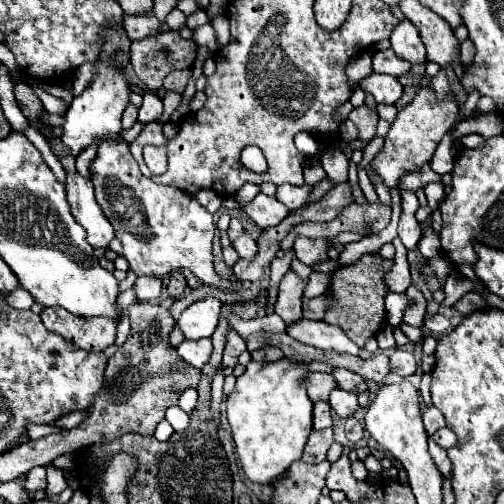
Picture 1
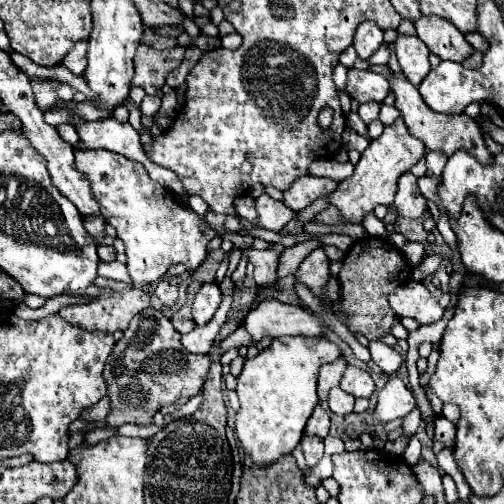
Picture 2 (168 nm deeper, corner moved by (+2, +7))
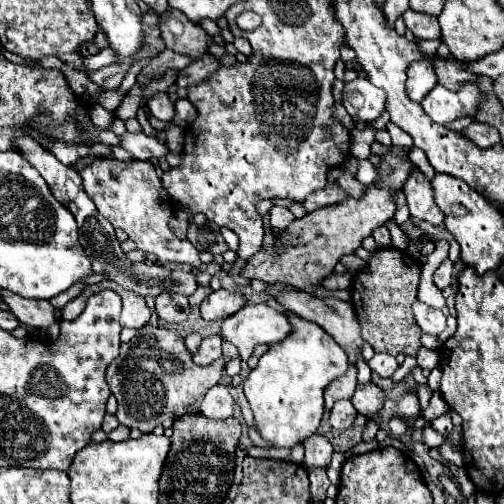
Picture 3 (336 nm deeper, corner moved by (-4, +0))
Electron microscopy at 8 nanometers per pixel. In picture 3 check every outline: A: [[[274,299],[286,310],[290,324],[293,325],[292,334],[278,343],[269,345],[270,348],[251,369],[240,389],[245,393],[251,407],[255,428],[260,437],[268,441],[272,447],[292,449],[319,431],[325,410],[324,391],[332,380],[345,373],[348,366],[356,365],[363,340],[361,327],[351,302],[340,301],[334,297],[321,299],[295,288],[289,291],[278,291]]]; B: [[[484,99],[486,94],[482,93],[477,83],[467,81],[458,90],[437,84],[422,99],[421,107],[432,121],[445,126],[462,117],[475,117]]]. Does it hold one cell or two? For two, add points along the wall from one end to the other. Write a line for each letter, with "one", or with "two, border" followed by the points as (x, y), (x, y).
A: two, border (287, 312), (294, 312), (320, 325), (345, 353), (350, 364)
B: one

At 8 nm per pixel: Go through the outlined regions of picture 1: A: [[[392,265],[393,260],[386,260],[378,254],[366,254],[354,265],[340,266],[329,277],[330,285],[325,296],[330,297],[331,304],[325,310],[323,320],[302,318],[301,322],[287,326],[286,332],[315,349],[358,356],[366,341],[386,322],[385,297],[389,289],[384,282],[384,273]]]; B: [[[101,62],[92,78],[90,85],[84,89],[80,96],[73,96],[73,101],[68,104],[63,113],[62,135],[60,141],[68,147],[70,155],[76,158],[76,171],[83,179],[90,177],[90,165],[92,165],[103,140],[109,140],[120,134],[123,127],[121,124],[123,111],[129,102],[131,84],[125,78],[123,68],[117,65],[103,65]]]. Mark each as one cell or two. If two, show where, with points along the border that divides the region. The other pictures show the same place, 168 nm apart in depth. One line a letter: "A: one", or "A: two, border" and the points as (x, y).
A: two, border (322, 320), (338, 326), (360, 348)
B: two, border (100, 142), (98, 141), (82, 150), (76, 158)

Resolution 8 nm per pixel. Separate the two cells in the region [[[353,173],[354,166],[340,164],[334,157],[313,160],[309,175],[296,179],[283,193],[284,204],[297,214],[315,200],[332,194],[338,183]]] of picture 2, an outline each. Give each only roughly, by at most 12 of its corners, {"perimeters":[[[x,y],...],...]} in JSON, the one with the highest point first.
{"perimeters":[[[334,157],[313,160],[309,175],[337,183],[352,176],[354,166]],[[301,176],[283,193],[297,214],[332,194],[338,183],[328,177]]]}

